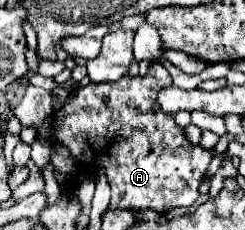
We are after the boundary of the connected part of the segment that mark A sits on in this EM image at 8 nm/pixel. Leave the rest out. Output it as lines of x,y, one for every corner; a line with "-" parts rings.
151,63
149,73
145,77
123,77
115,83
89,83
87,87
79,87
69,93
65,105
53,113
53,141
57,145
65,145
73,159
77,159
79,169
77,175
97,175
103,173
107,183
111,185
111,203
109,209
153,209
165,213
173,207
189,207
199,197
201,177
209,167
215,151
207,151
201,145
191,145
181,127
177,127
171,115
163,113
157,103
157,91
171,85
169,71

